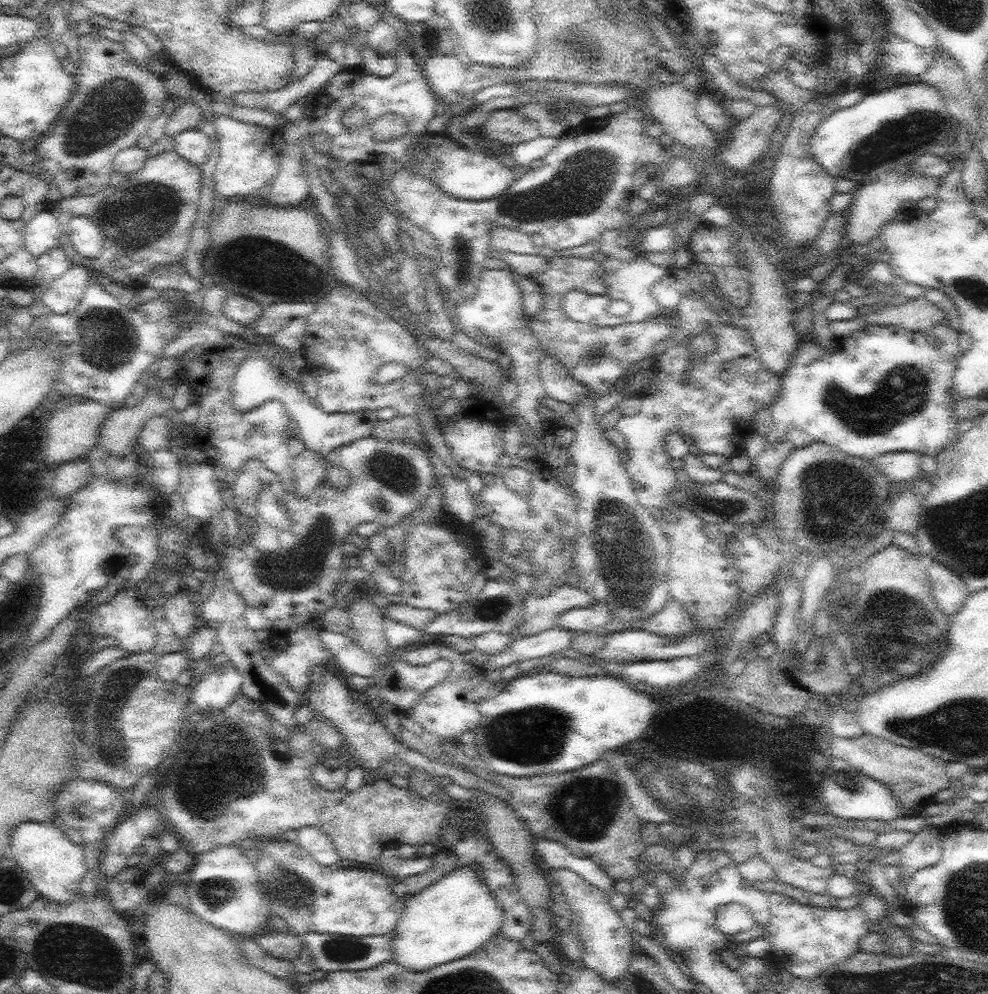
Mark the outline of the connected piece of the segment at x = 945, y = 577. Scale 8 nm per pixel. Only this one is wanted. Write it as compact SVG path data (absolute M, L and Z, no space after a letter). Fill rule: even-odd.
M938 560L927 562L929 580L932 586L932 596L942 612L952 618L960 612L971 596L968 586L964 584L962 576L952 568L938 564Z

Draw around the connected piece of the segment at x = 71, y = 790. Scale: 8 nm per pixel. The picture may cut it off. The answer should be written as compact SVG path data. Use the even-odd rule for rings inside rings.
M82 776L65 782L55 803L58 821L79 830L88 844L96 840L105 840L120 819L125 807L124 796L120 791L114 790L111 784Z

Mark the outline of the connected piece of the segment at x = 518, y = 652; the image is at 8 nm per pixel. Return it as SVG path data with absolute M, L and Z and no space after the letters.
M554 626L540 634L514 640L507 650L494 655L490 661L480 664L479 667L484 674L496 668L502 670L512 663L532 660L532 658L544 658L556 652L568 650L572 647L572 641L574 641L574 634L570 630L564 630L562 626Z

